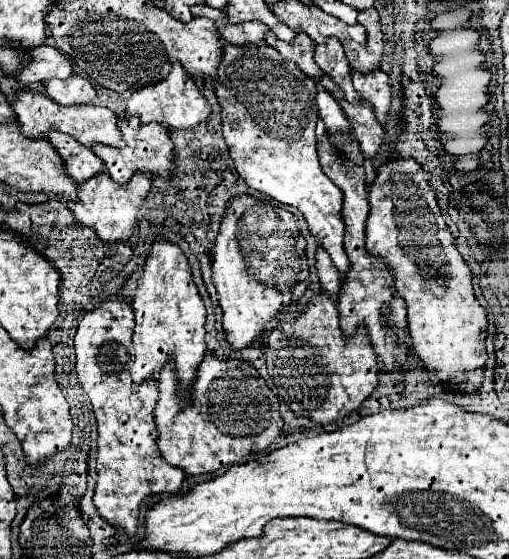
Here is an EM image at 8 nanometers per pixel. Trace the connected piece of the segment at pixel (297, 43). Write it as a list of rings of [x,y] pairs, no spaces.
[[[273,32],[267,34],[267,44],[273,46],[283,58],[295,62],[299,66],[299,70],[303,70],[303,74],[307,74],[309,78],[313,78],[317,82],[317,86],[321,86],[321,78],[323,78],[323,72],[319,70],[319,66],[315,64],[313,60],[313,50],[315,50],[315,44],[311,42],[311,38],[307,34],[301,34],[297,32],[295,34],[295,40],[291,44],[285,44],[281,40],[277,40],[273,36]]]

